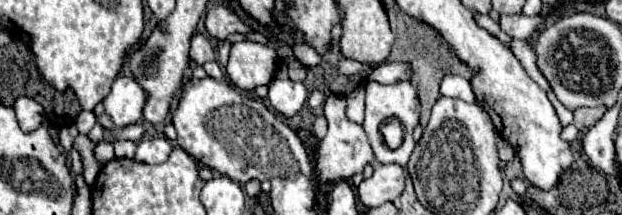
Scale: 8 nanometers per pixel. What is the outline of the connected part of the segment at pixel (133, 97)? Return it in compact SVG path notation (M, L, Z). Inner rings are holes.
M118 76L110 94L104 98L104 110L114 120L116 128L136 124L142 118L146 94L134 76Z

